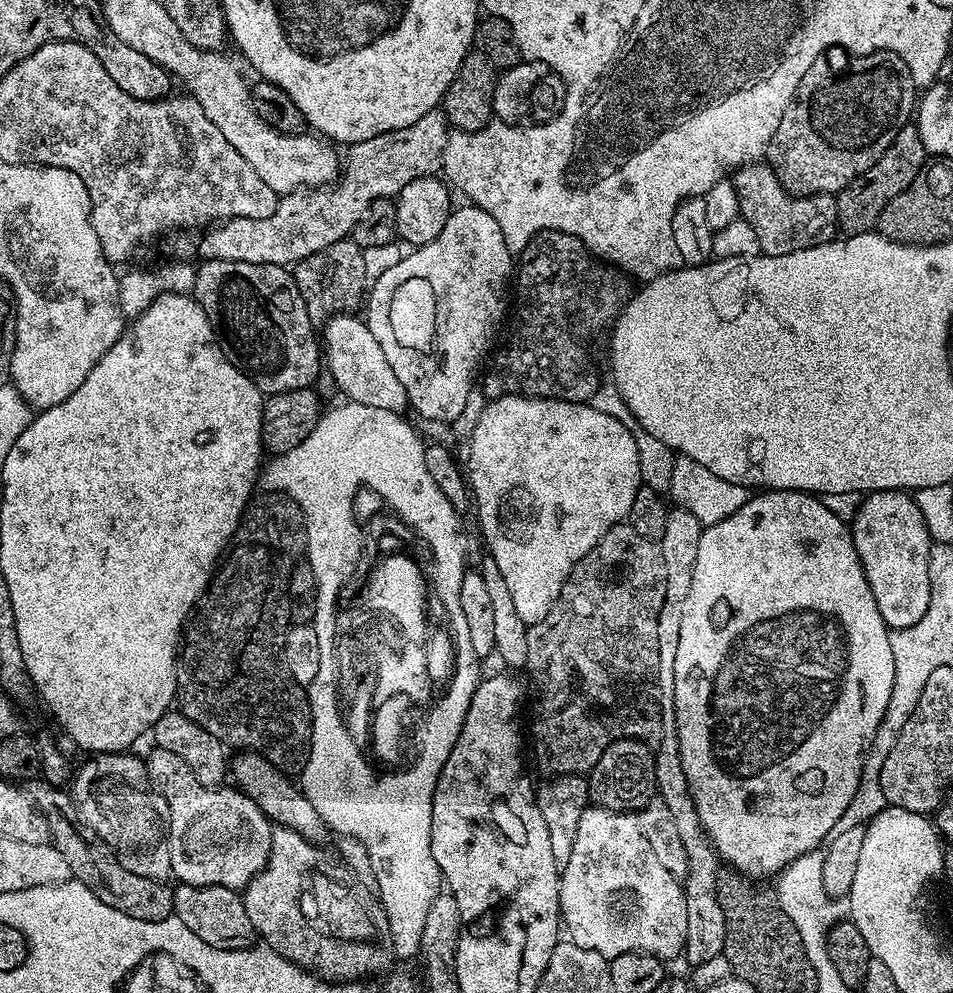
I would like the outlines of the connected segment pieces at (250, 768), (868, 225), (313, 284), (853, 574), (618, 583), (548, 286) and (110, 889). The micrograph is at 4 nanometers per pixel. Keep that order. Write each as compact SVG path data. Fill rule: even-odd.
M244 750L239 753L240 756L231 761L230 772L238 785L239 791L245 792L248 797L255 800L256 805L264 811L264 815L276 821L279 825L294 829L302 838L306 838L311 844L317 846L323 845L323 840L330 836L330 830L322 822L318 810L310 806L310 802L304 797L303 791L295 783L292 784L287 775L281 772L268 761L267 757L257 751Z
M915 123L903 124L894 134L894 142L886 146L886 154L866 170L866 174L856 176L840 192L835 193L836 197L836 223L841 233L849 237L857 236L863 232L871 232L880 223L882 210L914 182L920 169L926 163L926 153L922 146L922 138L918 134Z
M352 238L334 242L326 250L318 250L318 254L300 261L295 265L294 275L298 290L312 310L333 308L331 311L336 314L351 313L359 304L361 307L370 288L364 249Z
M764 490L753 495L728 518L714 522L701 531L698 558L694 562L694 578L690 578L690 594L686 594L686 606L682 606L678 658L674 658L674 735L700 824L717 857L727 867L745 878L764 882L767 876L775 877L783 872L790 862L794 862L794 858L817 851L822 841L831 837L834 822L842 818L846 806L850 806L850 798L854 798L854 790L858 790L864 769L864 753L868 751L876 727L886 714L886 706L894 690L894 650L890 650L889 631L882 614L878 614L878 602L874 602L874 594L870 594L870 582L866 582L858 550L854 550L849 525L838 518L834 510L826 510L819 495L803 490Z
M627 522L615 524L608 533L595 544L586 555L574 566L570 578L562 586L562 594L558 594L558 602L542 618L542 622L529 624L527 645L529 646L526 672L530 678L532 690L532 730L534 732L534 754L539 768L548 776L563 774L585 775L592 771L599 758L614 742L622 739L642 740L649 746L661 743L665 730L664 716L660 704L658 674L660 675L660 651L658 650L658 614L662 610L662 602L666 594L666 562L660 553L659 543L642 538L638 530L634 530Z
M546 230L539 232L538 235L524 247L524 251L519 253L518 267L514 272L514 292L516 288L516 321L512 324L512 333L508 336L508 345L505 348L497 347L494 355L491 357L492 365L488 368L488 373L484 376L482 382L482 389L488 398L495 398L497 396L541 396L547 400L565 400L571 404L586 404L593 398L592 395L600 388L600 372L596 369L596 360L592 357L592 339L596 336L596 331L599 328L604 330L611 329L612 325L616 323L616 317L620 315L621 310L624 309L625 304L628 303L629 296L634 291L634 284L625 273L621 272L619 268L613 268L611 264L595 257L588 251L582 241L574 234L566 234L558 230Z
M35 780L27 783L26 790L46 818L51 843L70 866L73 879L82 881L98 898L102 898L102 902L106 902L106 906L114 906L114 910L122 910L122 914L127 916L139 920L164 920L173 915L173 889L163 880L142 878L142 874L126 870L126 866L118 862L117 856L94 830L85 826L81 819L72 817L77 813L76 806L65 789Z

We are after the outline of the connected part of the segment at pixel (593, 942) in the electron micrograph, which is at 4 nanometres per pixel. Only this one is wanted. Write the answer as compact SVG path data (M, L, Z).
M589 806L578 821L578 830L574 839L574 846L570 853L570 860L566 862L560 873L560 919L563 931L568 932L567 939L571 943L582 946L582 950L594 950L606 957L617 956L623 952L645 952L665 962L671 961L671 956L680 956L686 942L686 898L681 881L678 881L658 863L658 857L650 851L650 842L642 838L642 830L638 826L636 816L631 812L614 812L609 808Z

